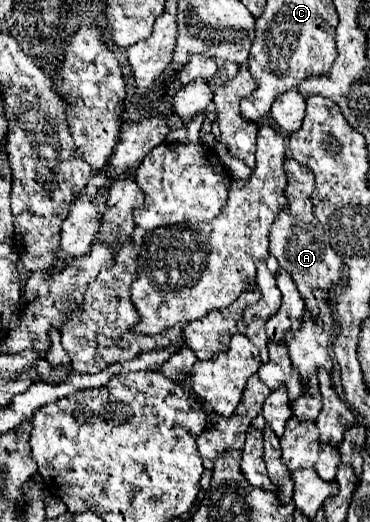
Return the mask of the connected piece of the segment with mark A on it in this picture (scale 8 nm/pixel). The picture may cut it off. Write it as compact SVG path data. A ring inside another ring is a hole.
M292 158L286 160L284 170L288 176L288 184L284 188L284 194L288 198L288 208L280 212L280 216L276 218L276 222L270 228L270 254L276 256L280 268L284 268L292 274L306 306L316 314L318 304L316 304L312 290L320 288L322 292L328 292L330 288L340 286L342 284L342 260L330 248L328 236L312 212L312 198L310 198L314 192L312 170L308 170L308 166L298 164Z

